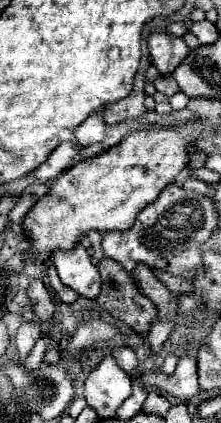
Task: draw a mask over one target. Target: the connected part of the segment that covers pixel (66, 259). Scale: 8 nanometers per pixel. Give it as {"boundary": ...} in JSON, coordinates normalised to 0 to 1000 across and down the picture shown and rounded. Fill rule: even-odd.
{"boundary":[[[367,574],[330,593],[249,598],[240,626],[258,631],[276,664],[357,697],[394,707],[430,707],[448,697],[457,683],[448,636],[412,622],[412,608],[394,603],[394,589]]]}

